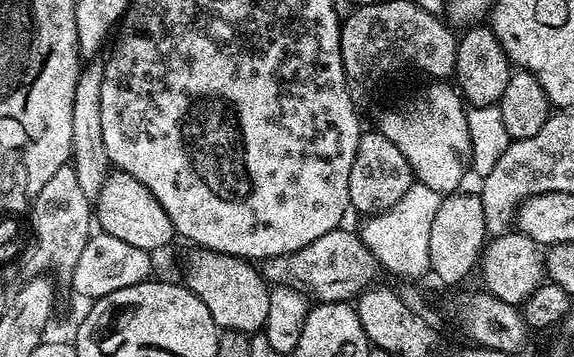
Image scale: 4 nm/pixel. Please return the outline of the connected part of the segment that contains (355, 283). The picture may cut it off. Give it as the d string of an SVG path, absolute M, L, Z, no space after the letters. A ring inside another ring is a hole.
M338 229L323 233L319 241L311 241L295 253L280 255L264 260L263 274L266 283L282 287L296 287L298 291L308 293L317 303L344 303L356 300L367 288L374 286L373 279L379 272L375 256L367 249L356 230Z

